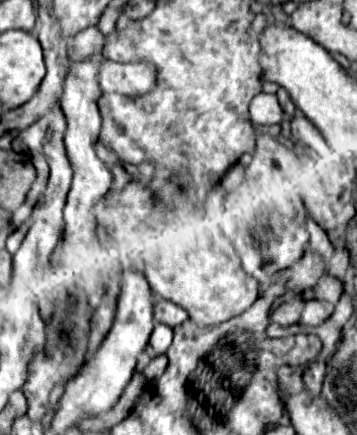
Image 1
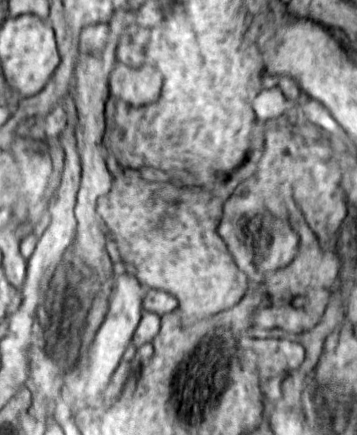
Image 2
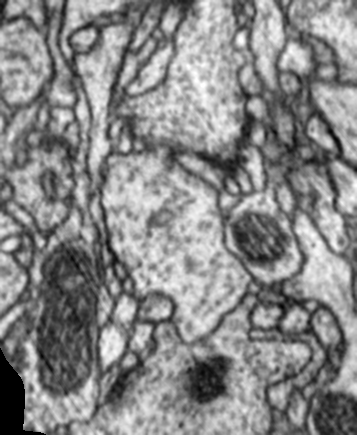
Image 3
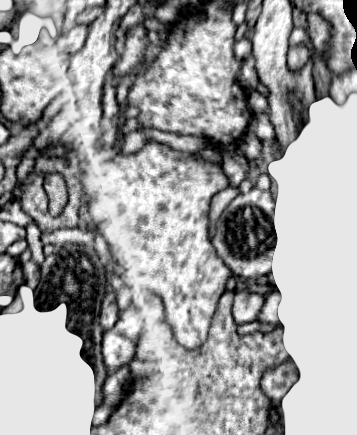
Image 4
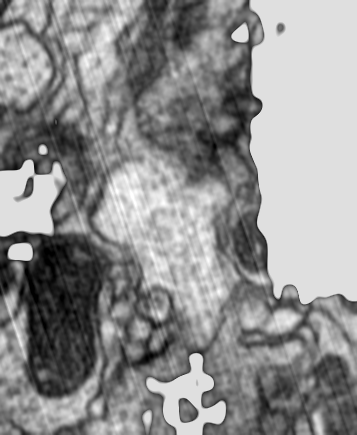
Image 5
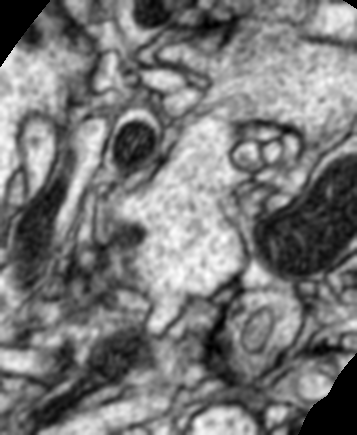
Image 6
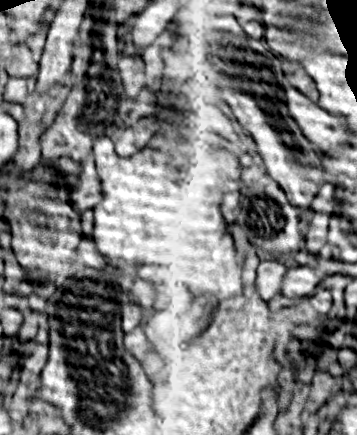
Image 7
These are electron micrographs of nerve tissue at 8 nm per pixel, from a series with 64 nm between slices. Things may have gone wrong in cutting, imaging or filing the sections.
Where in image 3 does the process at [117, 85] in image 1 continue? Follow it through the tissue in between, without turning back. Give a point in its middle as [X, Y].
[150, 77]

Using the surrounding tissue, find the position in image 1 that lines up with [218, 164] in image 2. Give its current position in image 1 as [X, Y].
[210, 162]

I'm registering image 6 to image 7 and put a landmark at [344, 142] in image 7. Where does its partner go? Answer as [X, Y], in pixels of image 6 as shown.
[37, 124]

